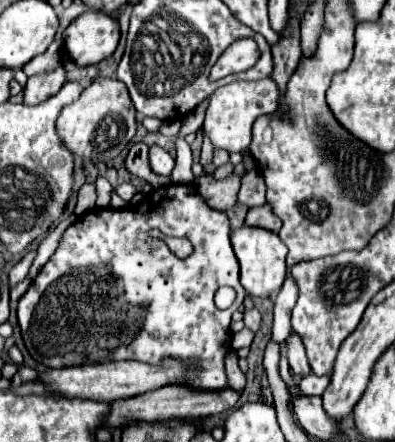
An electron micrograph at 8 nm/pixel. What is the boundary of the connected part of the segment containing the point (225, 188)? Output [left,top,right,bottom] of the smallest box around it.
[194,174,240,212]

